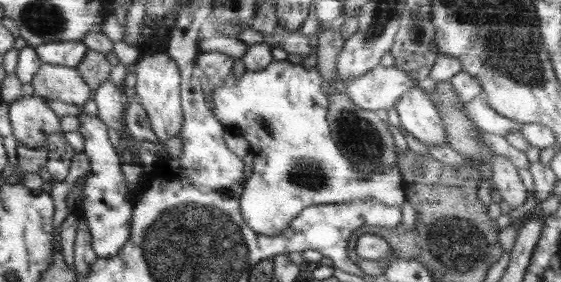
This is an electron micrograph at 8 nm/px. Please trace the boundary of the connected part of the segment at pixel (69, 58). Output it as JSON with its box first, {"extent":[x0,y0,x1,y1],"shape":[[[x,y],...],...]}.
{"extent":[35,41,88,67],"shape":[[[57,41],[35,48],[42,63],[76,67],[87,54],[88,48],[82,41]]]}

